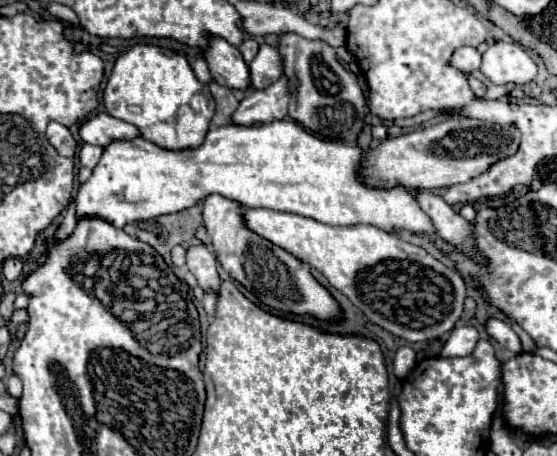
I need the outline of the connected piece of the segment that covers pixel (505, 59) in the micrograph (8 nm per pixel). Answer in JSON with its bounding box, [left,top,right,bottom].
[480,41,536,85]

